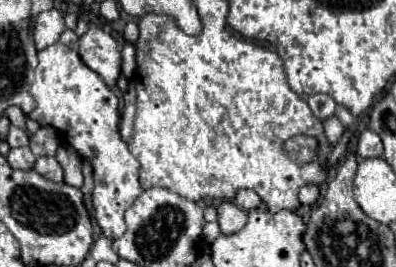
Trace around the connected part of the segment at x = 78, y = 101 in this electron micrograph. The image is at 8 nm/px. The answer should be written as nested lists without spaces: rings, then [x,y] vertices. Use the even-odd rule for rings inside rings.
[[[66,29],[62,33],[62,37],[58,39],[58,43],[54,43],[52,47],[44,49],[38,53],[38,67],[36,67],[36,75],[34,75],[34,83],[32,83],[32,97],[36,99],[36,109],[30,113],[32,119],[36,119],[42,127],[50,125],[54,129],[60,131],[60,135],[86,159],[92,163],[94,167],[94,193],[92,193],[92,203],[94,203],[94,217],[98,221],[98,225],[102,227],[102,233],[110,239],[118,239],[124,235],[126,231],[126,223],[124,223],[124,211],[130,207],[130,203],[134,203],[134,199],[138,199],[138,195],[142,193],[142,187],[138,183],[138,161],[130,155],[128,145],[120,139],[118,133],[118,123],[120,123],[120,113],[118,113],[118,97],[110,91],[110,87],[98,77],[98,73],[94,73],[90,67],[86,67],[86,63],[80,59],[78,53],[78,39],[76,33]]]

